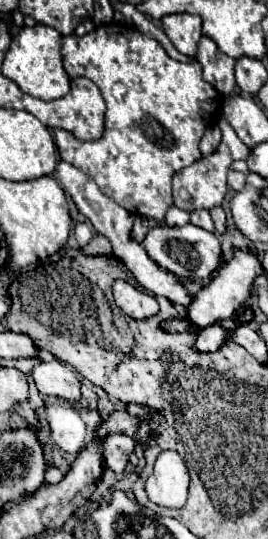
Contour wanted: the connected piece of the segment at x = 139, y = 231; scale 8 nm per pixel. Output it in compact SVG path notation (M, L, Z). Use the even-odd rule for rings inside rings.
M136 217L136 221L134 221L134 227L132 227L132 231L130 231L130 239L134 239L134 241L142 241L144 239L144 235L146 235L146 231L148 231L148 219L146 217Z

